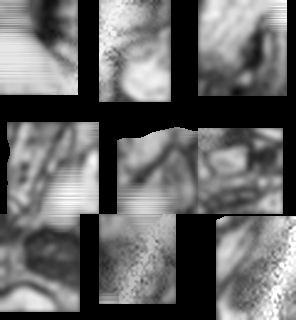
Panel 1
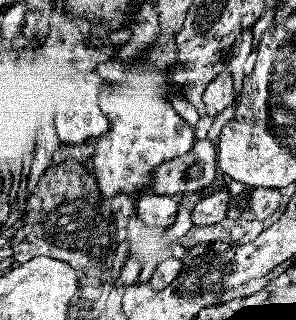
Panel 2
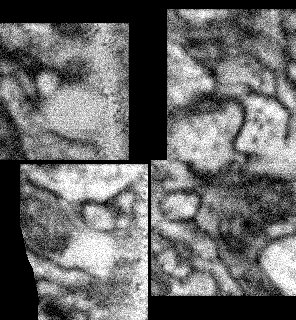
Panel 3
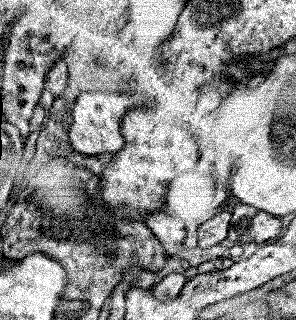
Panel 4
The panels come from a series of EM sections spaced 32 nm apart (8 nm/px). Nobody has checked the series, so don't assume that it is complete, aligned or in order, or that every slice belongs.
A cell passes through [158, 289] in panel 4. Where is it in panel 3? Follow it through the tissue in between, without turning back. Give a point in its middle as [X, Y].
[173, 264]

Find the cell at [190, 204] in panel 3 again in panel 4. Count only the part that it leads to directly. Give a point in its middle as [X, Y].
[170, 231]

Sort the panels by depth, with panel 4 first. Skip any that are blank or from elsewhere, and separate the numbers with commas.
4, 1, 2, 3

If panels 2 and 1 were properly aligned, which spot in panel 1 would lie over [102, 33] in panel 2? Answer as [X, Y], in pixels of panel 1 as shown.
[223, 75]

